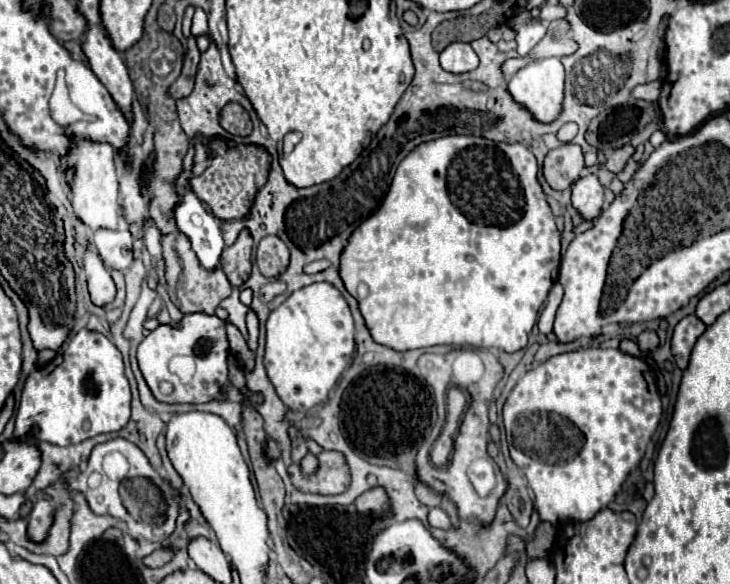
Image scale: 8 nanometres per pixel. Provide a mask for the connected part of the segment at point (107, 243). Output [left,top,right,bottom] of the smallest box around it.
[95,229,133,269]

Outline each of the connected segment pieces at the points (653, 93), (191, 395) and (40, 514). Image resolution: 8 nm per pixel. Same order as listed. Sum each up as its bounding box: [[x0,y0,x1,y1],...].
[[633,81,661,101],[137,313,229,403],[27,499,55,543]]

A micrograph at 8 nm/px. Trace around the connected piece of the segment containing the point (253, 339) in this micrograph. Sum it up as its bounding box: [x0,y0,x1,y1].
[247,309,259,351]

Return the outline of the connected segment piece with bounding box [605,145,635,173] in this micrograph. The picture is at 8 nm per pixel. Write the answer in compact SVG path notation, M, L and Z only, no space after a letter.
M625 145L625 147L619 147L617 151L613 151L609 157L607 157L607 161L605 161L605 167L609 169L609 171L613 171L613 173L619 173L623 167L625 167L625 163L627 163L627 159L633 155L633 147L631 145Z

